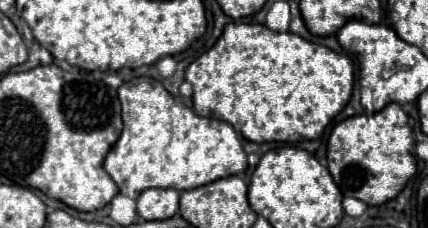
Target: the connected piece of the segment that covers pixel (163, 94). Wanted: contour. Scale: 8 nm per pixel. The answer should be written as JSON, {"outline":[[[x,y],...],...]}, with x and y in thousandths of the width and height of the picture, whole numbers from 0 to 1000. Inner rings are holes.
{"outline":[[[320,338],[278,382],[278,443],[287,469],[287,583],[264,654],[245,689],[245,750],[273,803],[278,846],[320,873],[339,829],[353,820],[404,820],[414,838],[456,829],[502,785],[558,768],[577,741],[577,680],[549,566],[530,531],[465,513],[432,452],[414,443],[371,355],[348,338]]]}

